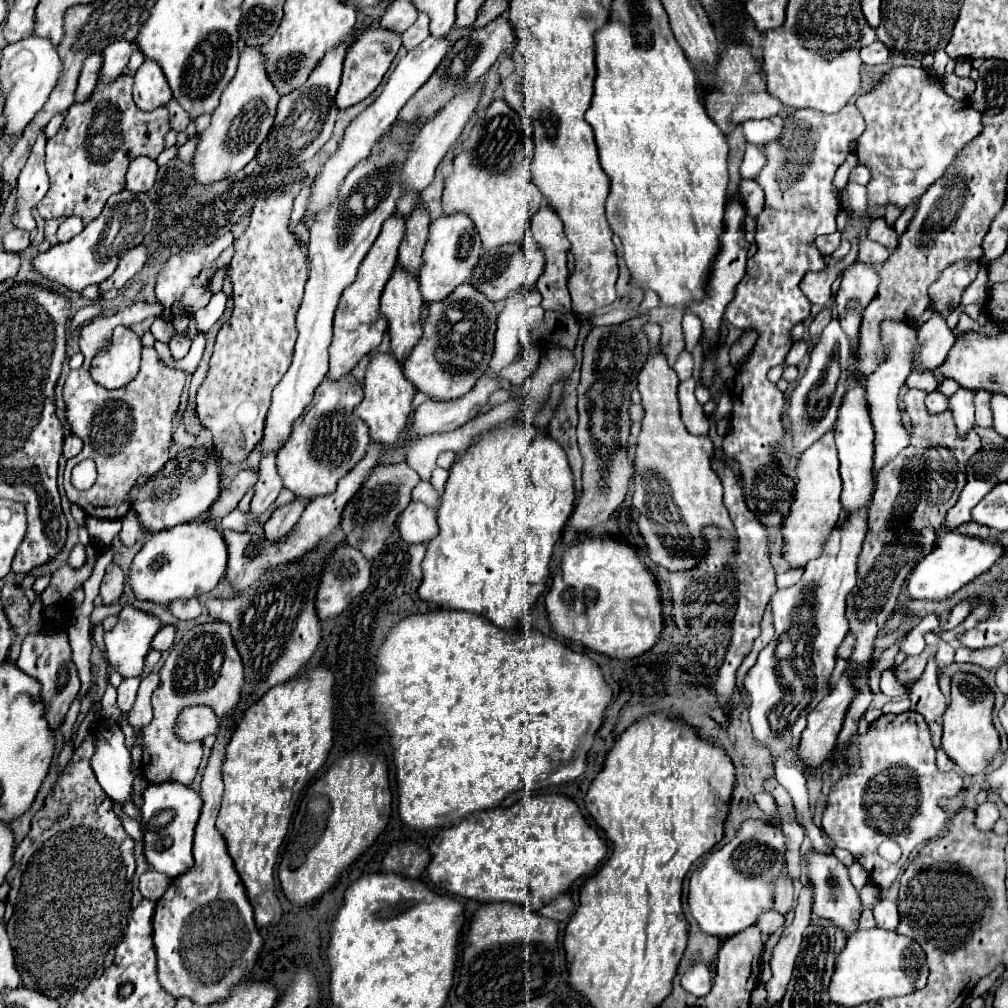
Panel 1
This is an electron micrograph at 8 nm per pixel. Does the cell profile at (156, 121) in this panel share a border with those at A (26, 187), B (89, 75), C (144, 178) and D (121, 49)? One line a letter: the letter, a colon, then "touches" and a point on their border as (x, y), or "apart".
A: touches (46, 173)
B: touches (90, 94)
C: touches (130, 164)
D: touches (111, 81)

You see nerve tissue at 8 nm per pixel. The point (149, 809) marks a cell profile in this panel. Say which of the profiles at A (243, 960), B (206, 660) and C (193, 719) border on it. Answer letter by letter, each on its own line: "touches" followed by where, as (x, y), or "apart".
A: touches (193, 838)
B: touches (170, 781)
C: apart

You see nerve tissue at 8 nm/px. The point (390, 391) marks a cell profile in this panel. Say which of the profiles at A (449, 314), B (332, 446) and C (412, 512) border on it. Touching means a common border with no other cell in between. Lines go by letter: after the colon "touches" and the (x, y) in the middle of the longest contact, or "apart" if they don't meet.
A: touches (406, 378)
B: touches (361, 418)
C: apart

